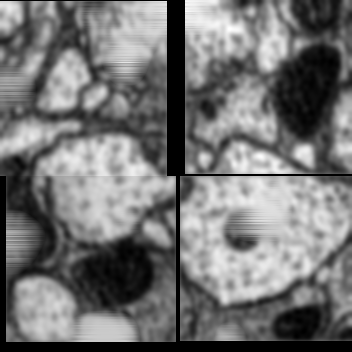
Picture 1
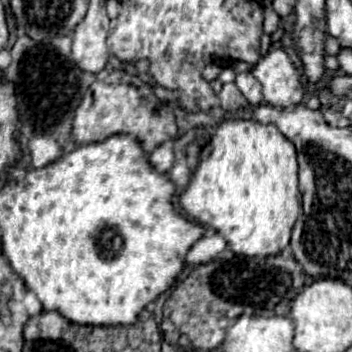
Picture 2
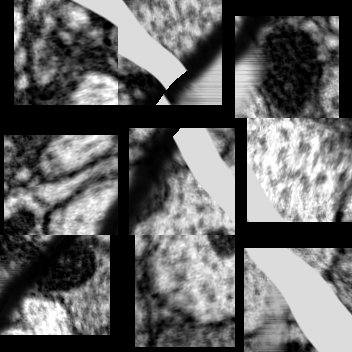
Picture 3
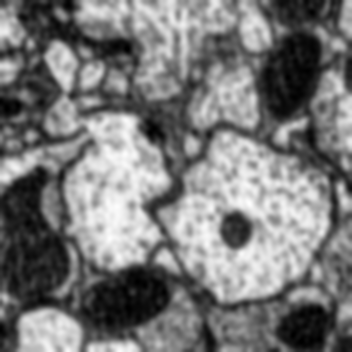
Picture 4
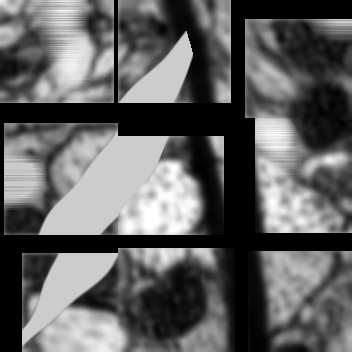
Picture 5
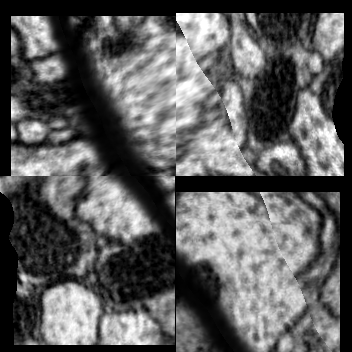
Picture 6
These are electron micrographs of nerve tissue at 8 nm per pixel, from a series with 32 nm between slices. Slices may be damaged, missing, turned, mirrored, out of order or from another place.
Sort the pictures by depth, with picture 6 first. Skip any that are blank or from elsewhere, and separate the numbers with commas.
6, 5, 4, 3, 2, 1

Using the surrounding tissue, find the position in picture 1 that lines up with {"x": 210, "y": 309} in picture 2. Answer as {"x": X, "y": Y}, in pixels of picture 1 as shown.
{"x": 151, "y": 307}

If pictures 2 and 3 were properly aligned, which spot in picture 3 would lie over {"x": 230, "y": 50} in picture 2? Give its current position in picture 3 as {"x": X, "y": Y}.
{"x": 128, "y": 71}

